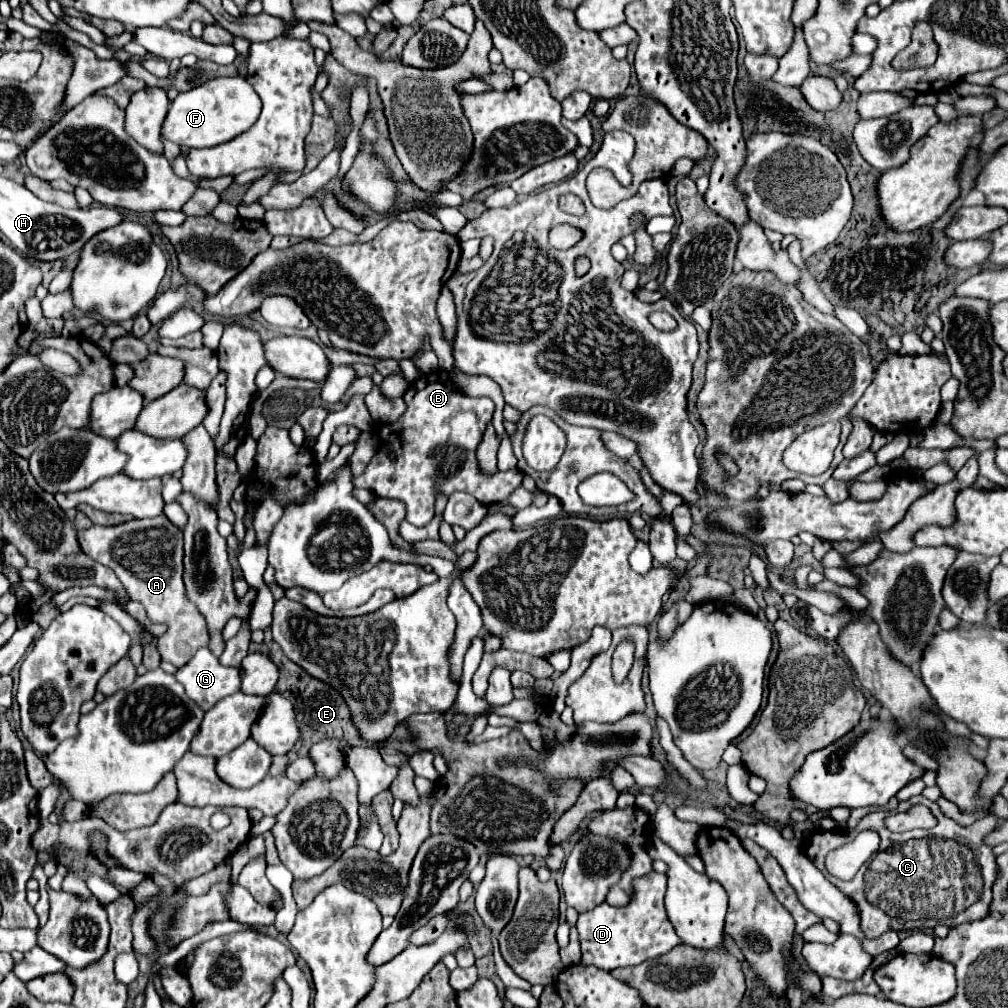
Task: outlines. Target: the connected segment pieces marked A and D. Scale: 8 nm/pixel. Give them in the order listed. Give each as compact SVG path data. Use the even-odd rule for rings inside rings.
M157 515L153 519L133 519L133 521L127 521L121 525L113 525L113 527L93 525L87 531L77 531L77 537L79 537L81 549L85 549L85 553L91 559L95 559L115 571L115 575L123 583L129 599L139 601L145 607L147 617L153 623L167 625L165 635L161 635L157 639L157 651L161 655L161 661L169 661L175 667L183 667L197 653L197 649L207 645L207 625L203 621L203 615L199 613L199 609L195 609L195 605L191 605L187 601L187 597L183 593L183 533L165 515ZM147 529L155 529L155 537L147 537Z
M647 873L633 881L633 895L627 905L611 907L609 903L597 905L593 911L579 913L577 929L581 943L581 965L595 965L603 971L617 967L639 965L647 959L655 959L681 943L663 907L663 893L667 889L667 877L661 873Z

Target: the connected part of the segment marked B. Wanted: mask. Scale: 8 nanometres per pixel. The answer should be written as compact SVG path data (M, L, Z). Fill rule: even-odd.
M433 371L411 383L405 401L407 411L397 423L383 424L375 429L381 446L365 471L353 477L354 487L373 491L377 497L403 499L409 523L427 525L435 517L435 493L451 495L453 491L465 491L483 505L491 505L505 501L521 486L524 473L517 468L498 471L495 475L487 475L479 469L475 451L491 421L485 419L483 411L495 409L489 397L469 397L459 391L447 371ZM389 452L397 455L397 461L389 459Z

